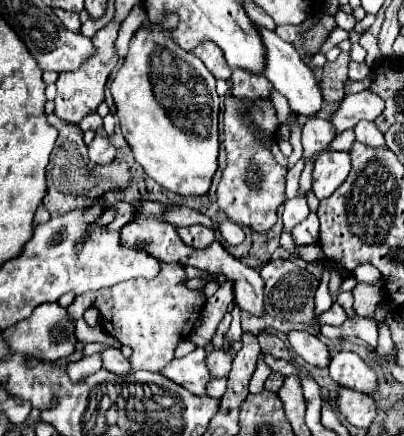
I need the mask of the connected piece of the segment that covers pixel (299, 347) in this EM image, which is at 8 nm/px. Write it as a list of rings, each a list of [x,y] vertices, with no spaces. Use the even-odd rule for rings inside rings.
[[[305,330],[289,332],[289,342],[299,358],[303,358],[309,366],[327,368],[329,366],[329,348],[313,334]]]

